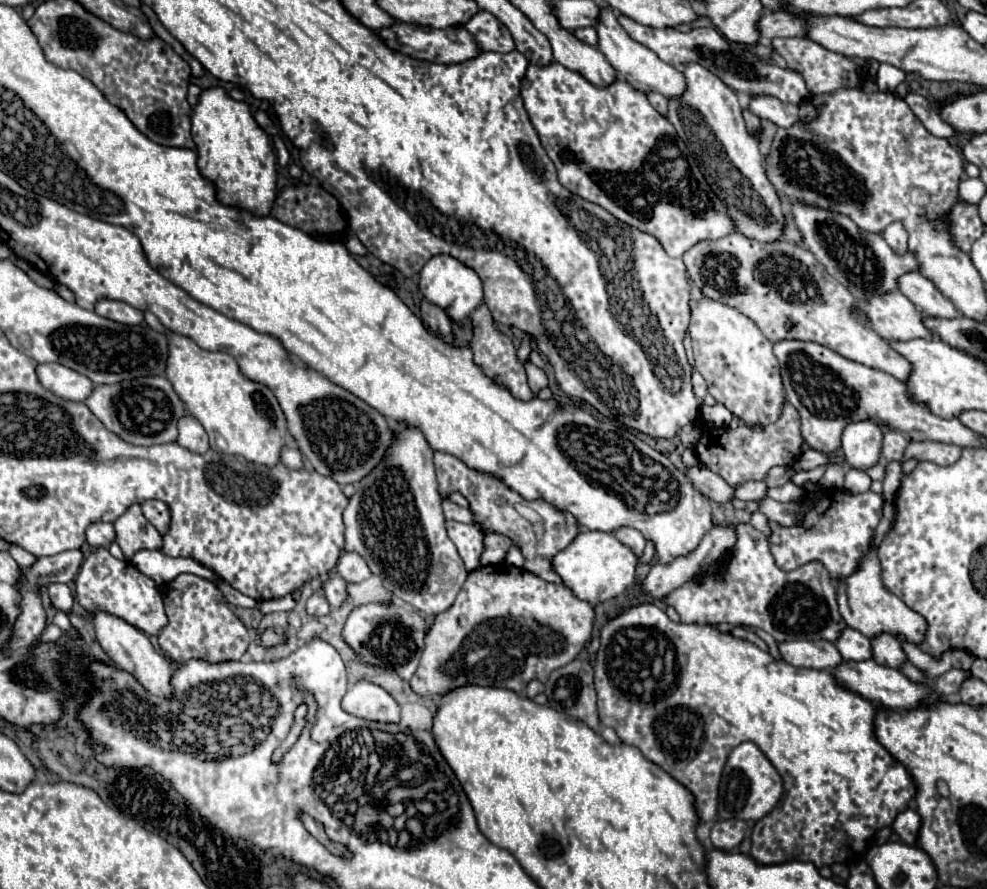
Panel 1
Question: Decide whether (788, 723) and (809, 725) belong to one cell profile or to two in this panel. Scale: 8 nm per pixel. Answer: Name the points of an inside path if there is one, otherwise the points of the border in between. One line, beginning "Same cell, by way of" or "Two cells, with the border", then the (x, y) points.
Same cell, by way of (780, 725), (782, 711)

